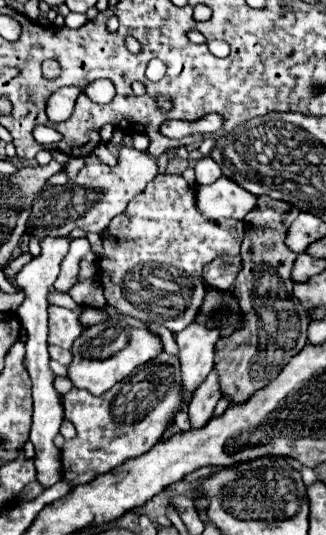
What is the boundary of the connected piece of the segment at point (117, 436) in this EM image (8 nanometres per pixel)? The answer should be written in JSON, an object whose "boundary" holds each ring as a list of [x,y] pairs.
{"boundary":[[[166,350],[156,356],[156,360],[150,360],[148,364],[142,364],[128,376],[124,382],[112,386],[102,396],[92,396],[86,390],[72,388],[68,394],[64,394],[64,418],[70,420],[78,432],[74,440],[66,440],[62,448],[62,468],[64,478],[68,478],[74,486],[88,484],[96,476],[110,472],[112,468],[120,466],[128,458],[136,458],[144,452],[148,452],[156,442],[160,442],[168,430],[168,426],[174,422],[174,418],[188,408],[188,400],[184,400],[184,390],[180,388],[180,360],[174,354],[168,354]]]}

